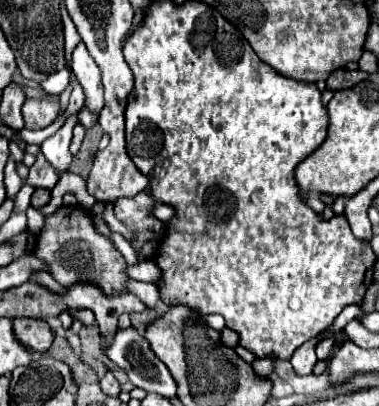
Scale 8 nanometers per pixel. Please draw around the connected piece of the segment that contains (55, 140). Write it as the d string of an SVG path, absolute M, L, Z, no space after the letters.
M72 115L66 125L56 131L56 135L48 137L40 147L42 147L42 153L44 157L52 163L52 167L60 173L60 171L66 171L70 167L70 161L72 161L72 153L68 151L70 147L70 139L72 139L72 129L76 125L76 115Z

